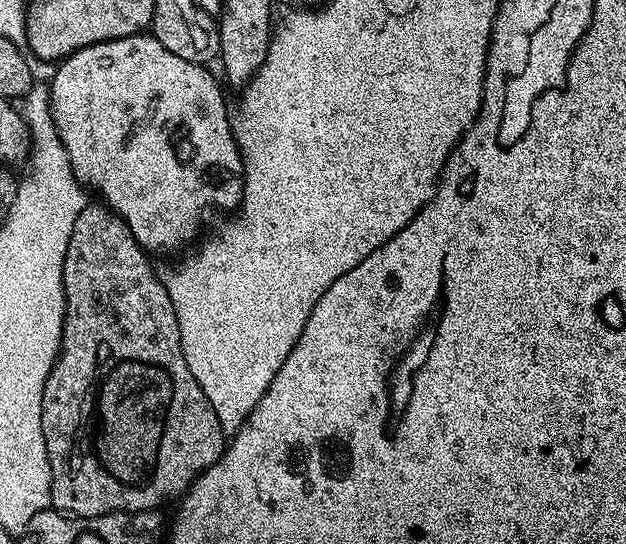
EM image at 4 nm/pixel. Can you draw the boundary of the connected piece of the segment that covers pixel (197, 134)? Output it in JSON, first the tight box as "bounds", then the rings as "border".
{"bounds":[49,32,243,252],"border":[[[140,32],[124,38],[114,38],[108,42],[98,42],[73,52],[54,67],[49,79],[52,118],[60,134],[61,143],[68,153],[76,180],[84,187],[92,186],[103,197],[100,199],[125,220],[139,245],[148,252],[181,249],[186,242],[200,237],[199,229],[203,226],[203,217],[206,214],[211,214],[214,210],[234,212],[243,201],[243,157],[239,145],[235,143],[235,134],[231,130],[229,106],[227,110],[223,90],[219,87],[218,80],[207,70],[210,69],[206,65],[186,62],[181,60],[181,56],[173,56],[173,52],[169,52],[169,48],[165,48],[165,44],[161,44],[150,33]]]}

